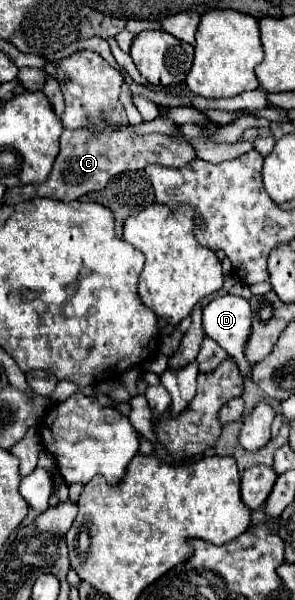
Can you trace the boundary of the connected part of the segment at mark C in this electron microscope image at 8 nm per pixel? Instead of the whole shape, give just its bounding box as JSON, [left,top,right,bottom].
[25,129,197,201]

